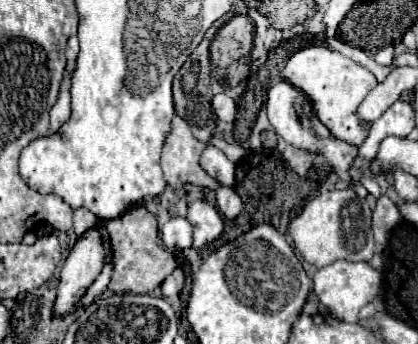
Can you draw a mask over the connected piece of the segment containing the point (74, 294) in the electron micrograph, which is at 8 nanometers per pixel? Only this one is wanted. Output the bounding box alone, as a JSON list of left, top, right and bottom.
[54,226,106,314]

